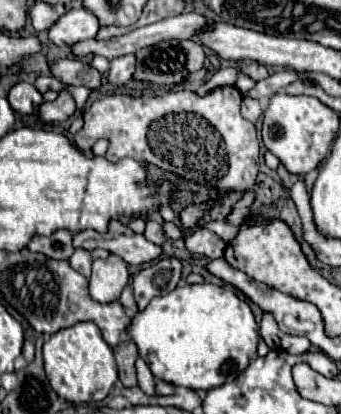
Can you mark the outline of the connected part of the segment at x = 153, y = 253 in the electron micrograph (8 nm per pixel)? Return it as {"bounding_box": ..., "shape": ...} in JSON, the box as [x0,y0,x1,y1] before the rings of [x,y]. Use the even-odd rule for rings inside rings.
{"bounding_box":[83,234,161,264],"shape":[[[117,234],[115,238],[101,238],[101,240],[85,240],[83,242],[85,250],[93,250],[93,248],[105,248],[111,254],[117,254],[119,258],[123,258],[127,264],[145,264],[151,262],[155,258],[159,258],[161,248],[153,242],[149,242],[143,234]]]}

